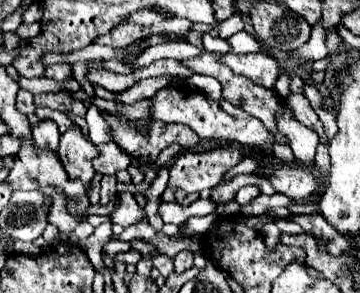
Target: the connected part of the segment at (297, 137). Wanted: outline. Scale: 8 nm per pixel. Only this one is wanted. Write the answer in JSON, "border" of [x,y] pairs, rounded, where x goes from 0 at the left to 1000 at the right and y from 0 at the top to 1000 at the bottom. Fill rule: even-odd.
{"border":[[[792,355],[786,389],[769,396],[769,430],[786,457],[797,457],[808,471],[808,512],[825,539],[825,553],[864,567],[875,546],[875,519],[881,519],[881,491],[886,471],[869,444],[858,444],[853,430],[842,430],[819,396],[814,375]]]}

